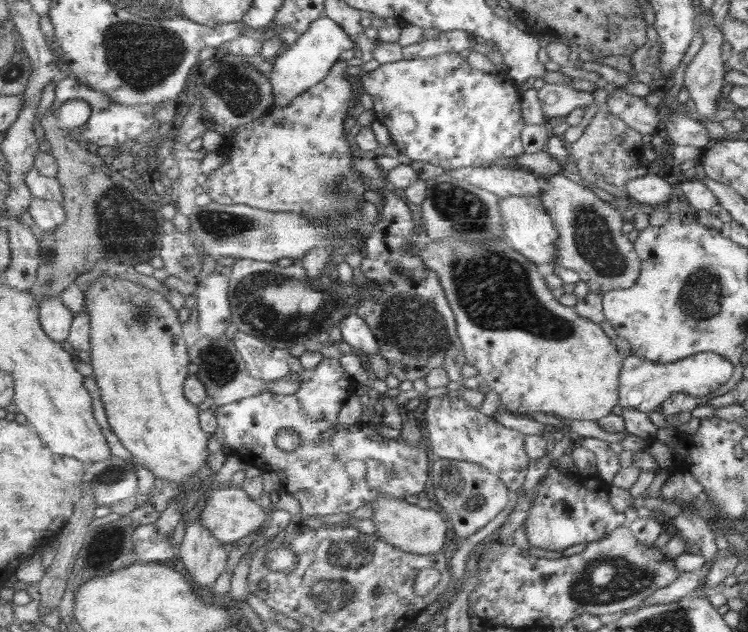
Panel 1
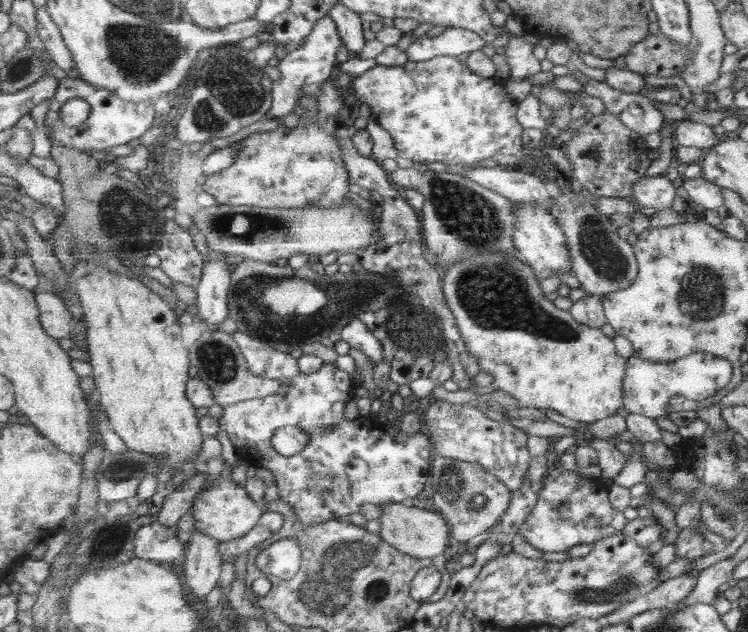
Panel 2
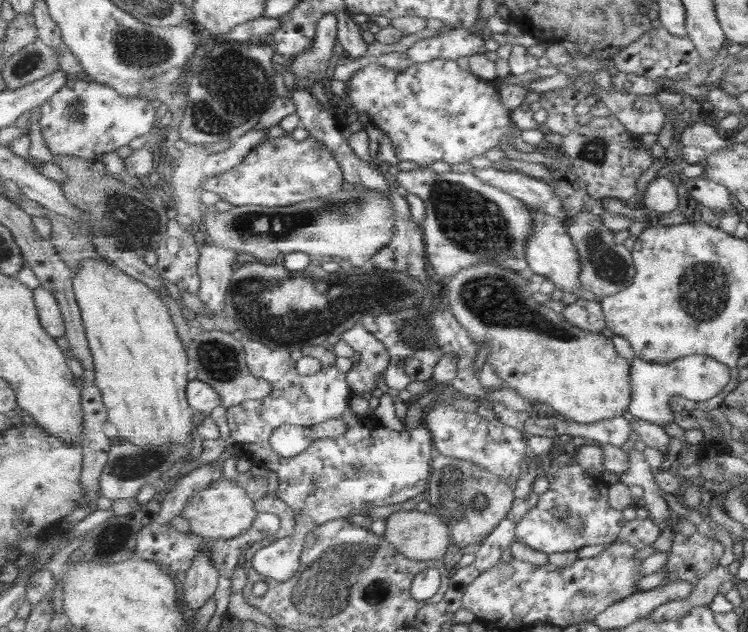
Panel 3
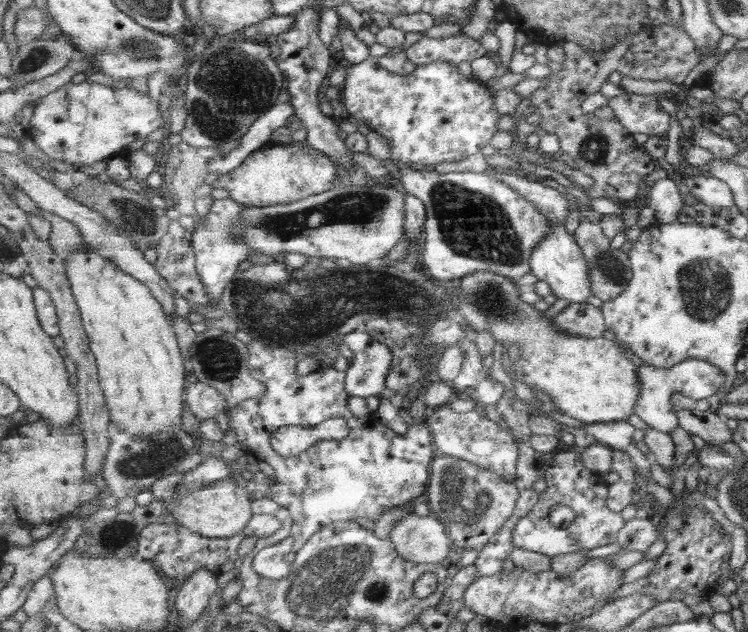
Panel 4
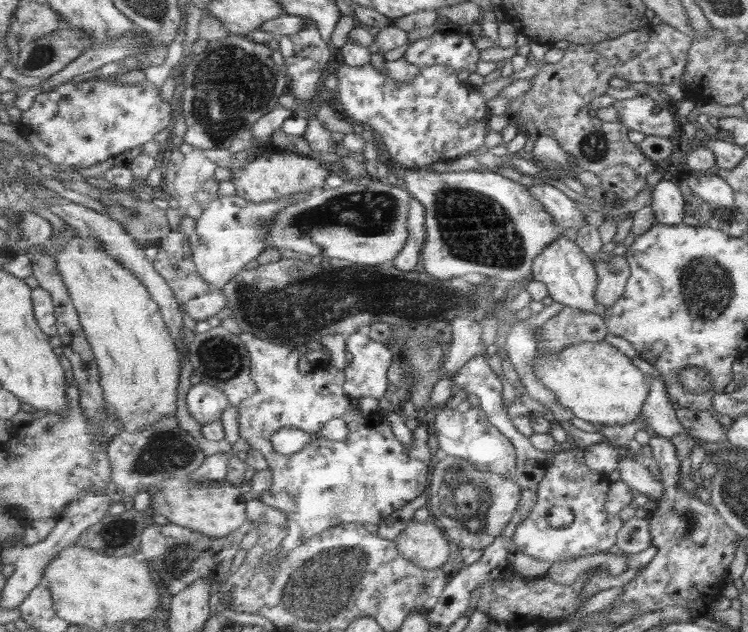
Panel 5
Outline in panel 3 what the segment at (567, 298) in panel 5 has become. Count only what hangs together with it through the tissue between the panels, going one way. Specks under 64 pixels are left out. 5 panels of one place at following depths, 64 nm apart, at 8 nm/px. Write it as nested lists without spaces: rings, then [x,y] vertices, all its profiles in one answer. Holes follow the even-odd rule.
[[[533,212],[533,233],[527,239],[527,258],[530,264],[529,272],[541,274],[555,283],[555,287],[563,293],[575,293],[579,296],[583,292],[581,288],[580,274],[582,271],[578,250],[571,236],[567,234],[565,223],[560,215],[553,217]]]

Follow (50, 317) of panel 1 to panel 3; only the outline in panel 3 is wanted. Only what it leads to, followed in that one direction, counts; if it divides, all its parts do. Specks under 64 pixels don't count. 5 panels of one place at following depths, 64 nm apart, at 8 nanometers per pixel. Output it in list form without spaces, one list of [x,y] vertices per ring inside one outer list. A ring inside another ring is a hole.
[[[39,286],[34,290],[34,300],[40,314],[40,320],[44,325],[44,329],[55,338],[65,336],[66,328],[59,307],[59,301],[55,299],[50,290],[43,286]]]

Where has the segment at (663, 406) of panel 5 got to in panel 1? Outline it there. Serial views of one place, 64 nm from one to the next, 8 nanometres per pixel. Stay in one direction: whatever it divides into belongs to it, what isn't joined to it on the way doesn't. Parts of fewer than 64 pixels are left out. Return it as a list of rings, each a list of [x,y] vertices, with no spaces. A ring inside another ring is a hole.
[[[697,353],[672,363],[659,364],[629,354],[620,376],[620,408],[634,408],[647,414],[658,412],[661,403],[673,393],[693,398],[709,397],[710,392],[725,384],[732,375],[732,364],[717,353]]]

